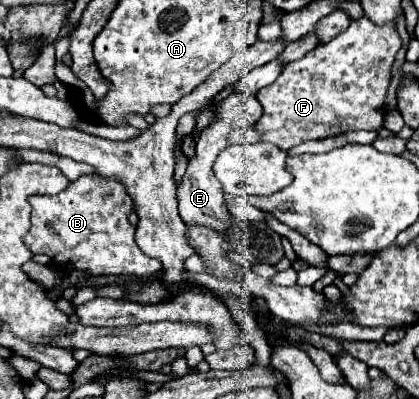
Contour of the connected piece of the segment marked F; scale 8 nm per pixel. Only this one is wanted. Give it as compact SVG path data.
M369 18L351 20L351 26L327 44L295 62L289 62L281 76L257 92L263 116L255 124L263 142L289 150L307 140L331 138L351 130L381 130L385 98L391 84L391 64L401 38L393 26L377 26Z

